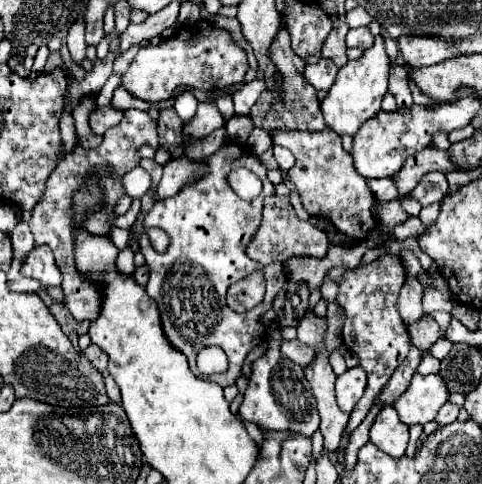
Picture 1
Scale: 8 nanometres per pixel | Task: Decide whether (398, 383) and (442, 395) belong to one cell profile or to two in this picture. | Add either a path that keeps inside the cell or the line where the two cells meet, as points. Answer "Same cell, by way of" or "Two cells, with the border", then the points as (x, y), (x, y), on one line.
Two cells, with the border (393, 406), (393, 403), (407, 390), (407, 387), (409, 386), (409, 383), (411, 382), (411, 379), (413, 378), (413, 375), (416, 372)

